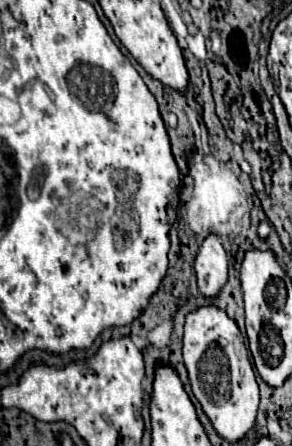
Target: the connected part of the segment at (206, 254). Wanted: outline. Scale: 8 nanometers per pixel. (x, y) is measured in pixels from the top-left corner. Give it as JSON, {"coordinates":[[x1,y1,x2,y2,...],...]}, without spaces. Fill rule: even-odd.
{"coordinates":[[209,234,195,256,197,286,203,296,217,296,227,282,227,254,219,236]]}

